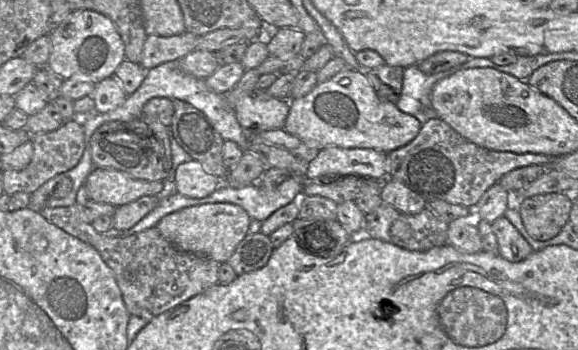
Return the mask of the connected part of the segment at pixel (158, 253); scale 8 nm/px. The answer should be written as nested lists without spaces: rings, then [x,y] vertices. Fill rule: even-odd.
[[[77,203],[68,207],[46,207],[40,213],[50,223],[97,250],[104,262],[113,271],[129,314],[141,317],[147,322],[218,283],[220,263],[204,256],[179,250],[161,235],[156,226],[126,237],[110,237],[97,232],[91,223],[80,218]]]

